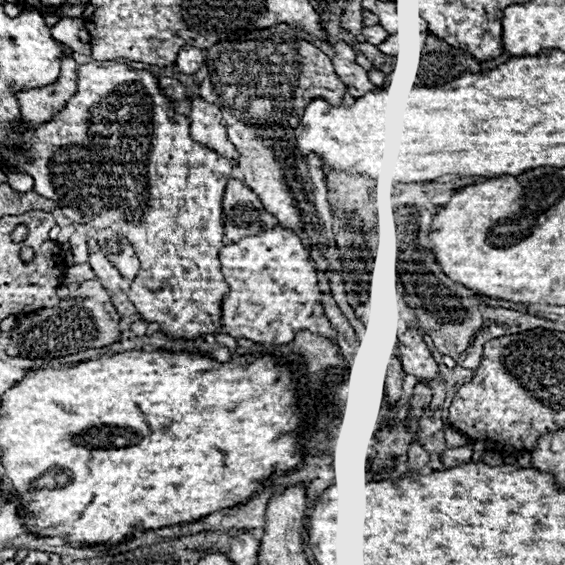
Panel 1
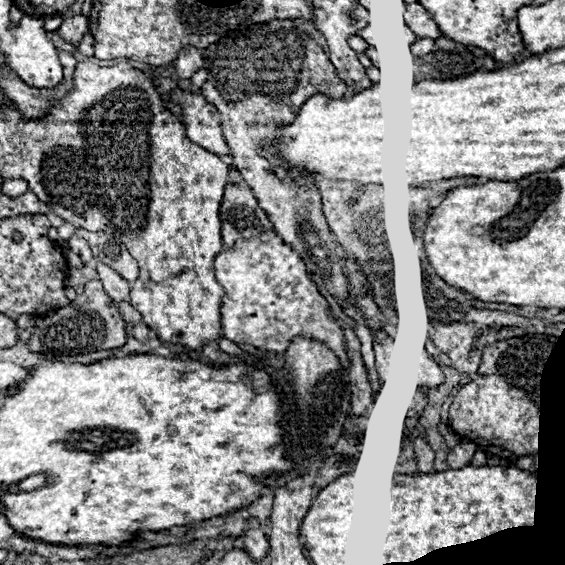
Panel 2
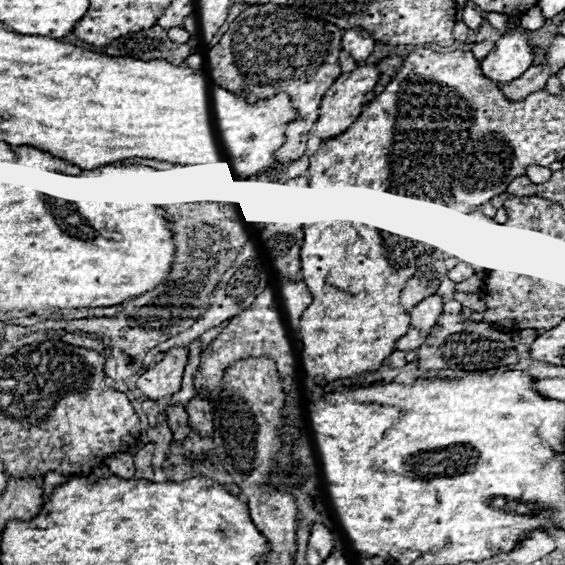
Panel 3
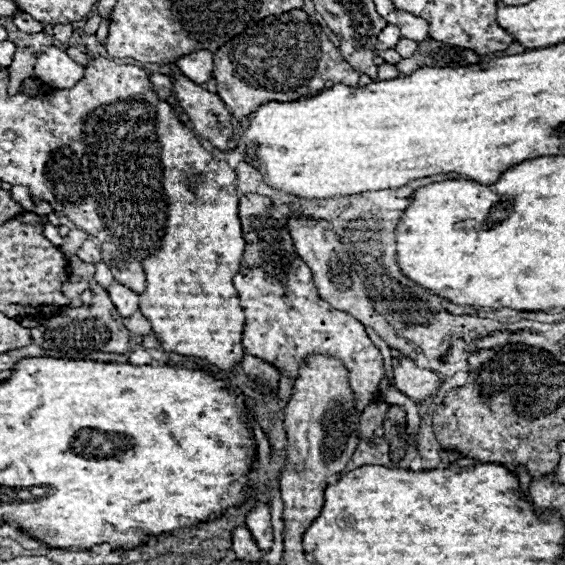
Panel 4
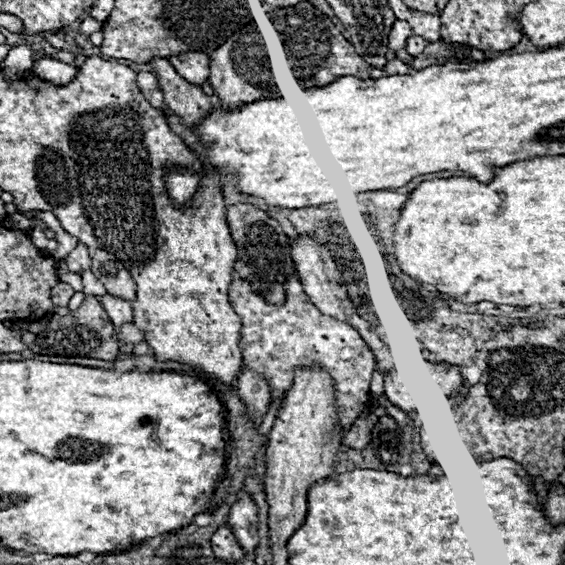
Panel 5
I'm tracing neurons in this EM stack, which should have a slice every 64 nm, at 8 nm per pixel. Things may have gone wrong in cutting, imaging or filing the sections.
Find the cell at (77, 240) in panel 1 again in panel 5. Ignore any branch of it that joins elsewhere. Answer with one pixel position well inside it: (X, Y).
(78, 260)

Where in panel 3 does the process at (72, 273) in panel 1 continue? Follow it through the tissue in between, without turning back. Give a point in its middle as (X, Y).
(471, 300)

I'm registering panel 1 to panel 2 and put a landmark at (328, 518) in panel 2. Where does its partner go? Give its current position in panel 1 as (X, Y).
(331, 518)

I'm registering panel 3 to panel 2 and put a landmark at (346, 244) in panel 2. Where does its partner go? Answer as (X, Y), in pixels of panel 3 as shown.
(224, 257)

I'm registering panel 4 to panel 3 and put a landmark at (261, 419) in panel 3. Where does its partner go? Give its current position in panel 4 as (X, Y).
(315, 409)

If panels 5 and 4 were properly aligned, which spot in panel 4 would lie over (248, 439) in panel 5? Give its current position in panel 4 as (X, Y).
(259, 434)

